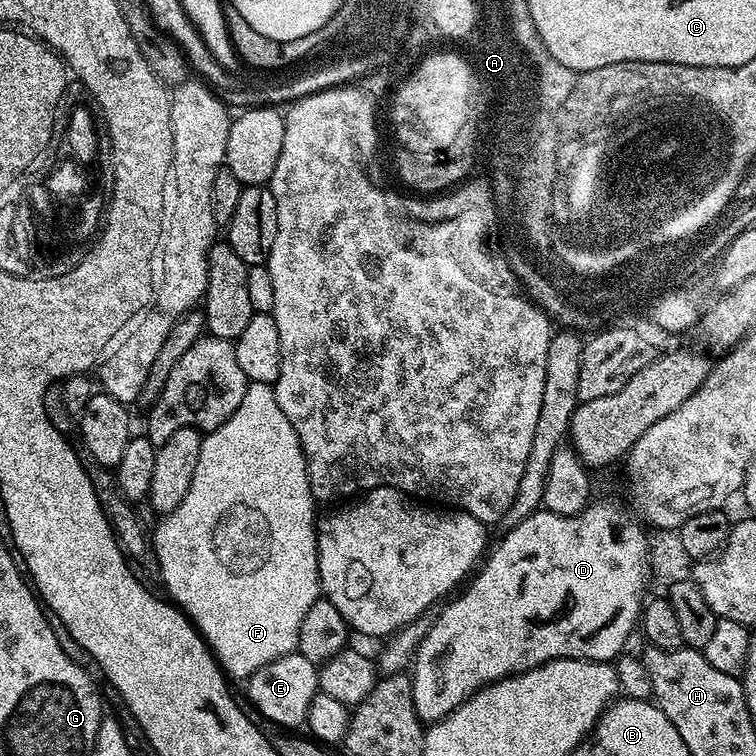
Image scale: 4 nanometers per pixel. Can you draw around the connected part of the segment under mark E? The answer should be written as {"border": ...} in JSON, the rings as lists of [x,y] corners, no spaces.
{"border":[[[295,651],[278,657],[274,662],[262,666],[252,676],[247,677],[248,700],[257,708],[260,716],[270,718],[274,726],[284,730],[296,730],[305,723],[310,710],[310,702],[320,687],[317,665],[310,662],[301,652]]]}

